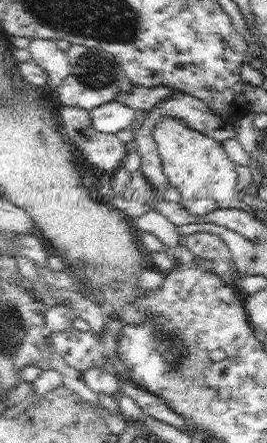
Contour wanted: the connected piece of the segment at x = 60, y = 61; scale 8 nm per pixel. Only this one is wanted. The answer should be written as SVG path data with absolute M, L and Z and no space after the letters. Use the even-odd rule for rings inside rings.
M35 38L26 42L34 56L34 61L40 64L51 77L50 86L53 93L59 96L65 79L73 72L73 65L68 51L61 50L57 40Z

